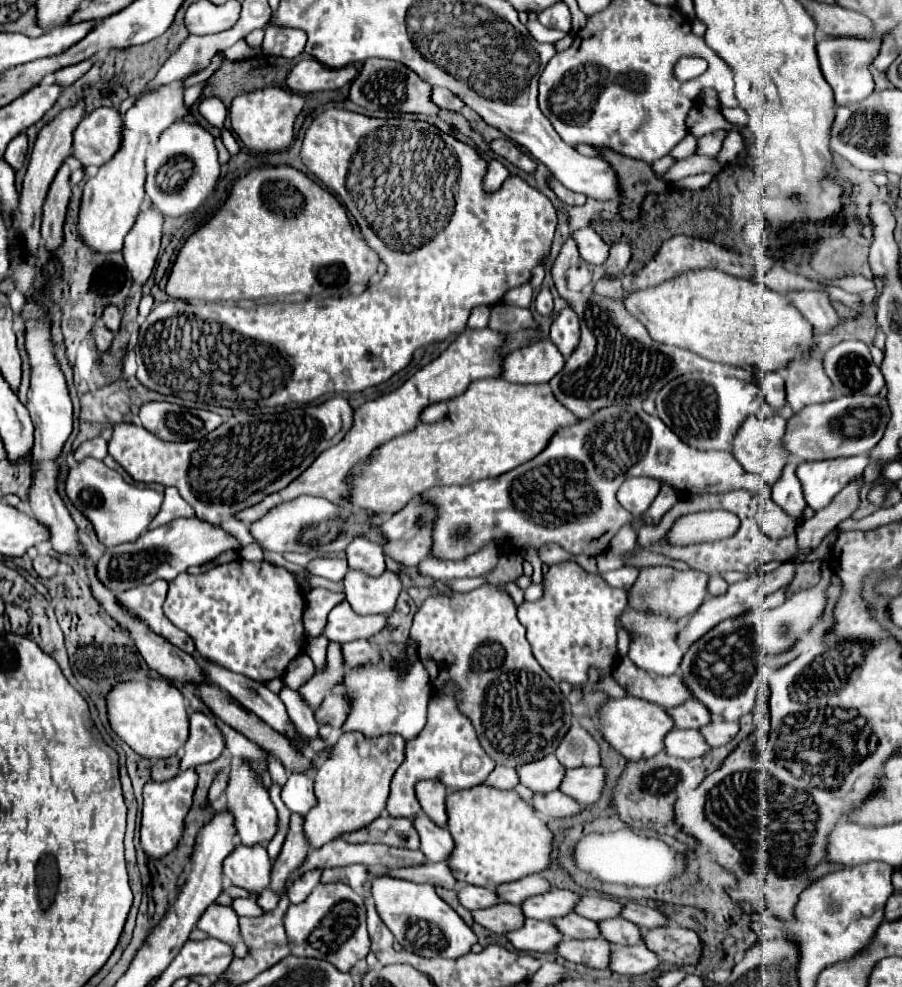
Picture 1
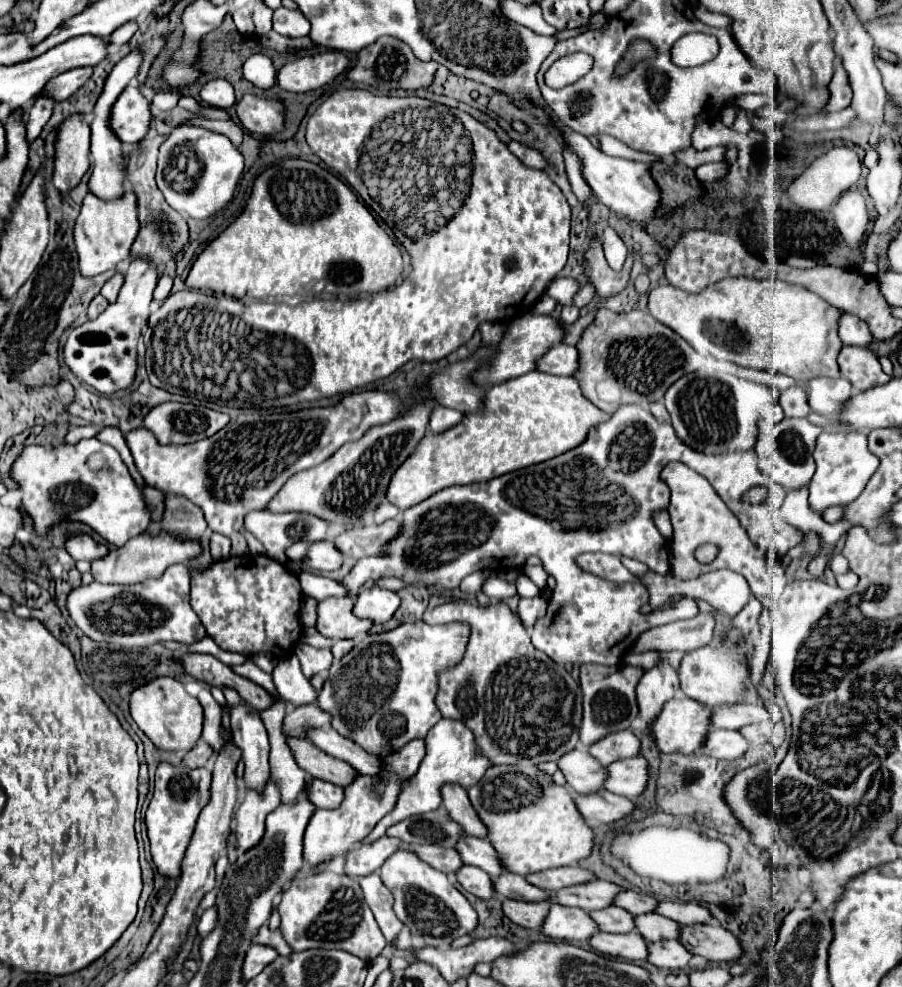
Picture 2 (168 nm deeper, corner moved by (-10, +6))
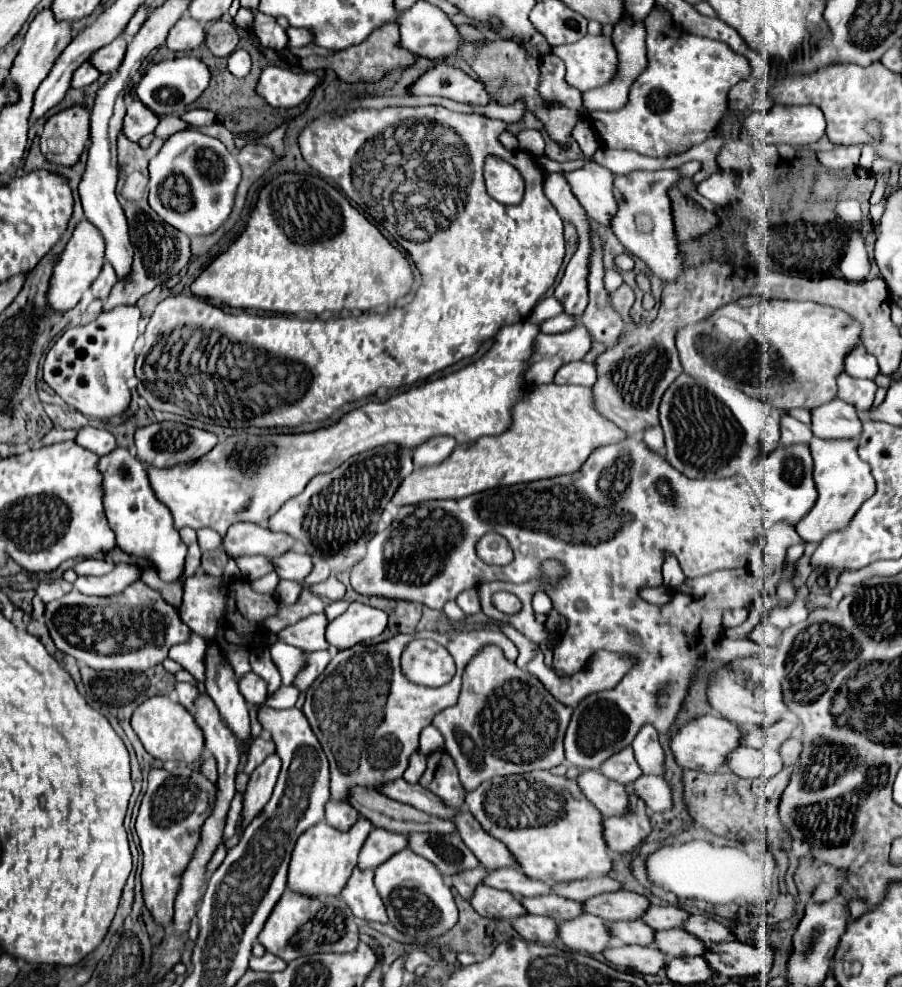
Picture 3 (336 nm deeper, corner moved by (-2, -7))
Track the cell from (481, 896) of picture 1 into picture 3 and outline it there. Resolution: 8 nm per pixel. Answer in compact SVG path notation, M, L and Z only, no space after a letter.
M557 894L535 896L535 898L521 898L521 904L527 908L529 914L543 914L557 922L565 922L583 914L583 904L573 902L569 898L559 898Z

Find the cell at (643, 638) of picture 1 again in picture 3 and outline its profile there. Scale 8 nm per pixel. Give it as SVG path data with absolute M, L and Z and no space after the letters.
M645 726L635 736L633 750L635 750L635 758L643 774L653 774L653 776L665 774L665 752L659 744L659 736L653 726Z

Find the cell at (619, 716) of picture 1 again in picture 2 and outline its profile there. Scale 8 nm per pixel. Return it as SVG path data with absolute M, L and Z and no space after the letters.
M677 697L677 699L669 699L661 713L657 715L657 721L653 721L653 725L649 725L651 735L655 739L655 745L661 753L693 753L697 749L701 749L705 735L711 727L709 723L709 715L711 709L689 699L689 697Z

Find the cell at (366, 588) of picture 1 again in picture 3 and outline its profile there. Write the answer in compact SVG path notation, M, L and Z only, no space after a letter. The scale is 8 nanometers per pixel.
M351 602L347 612L337 616L327 626L327 642L331 648L345 650L363 640L377 638L387 626L387 614L373 606Z

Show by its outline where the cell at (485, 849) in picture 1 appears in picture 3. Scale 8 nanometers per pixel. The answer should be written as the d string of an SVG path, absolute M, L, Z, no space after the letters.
M533 770L527 774L513 776L495 776L483 782L477 790L465 794L465 808L479 820L485 832L501 840L517 858L519 870L541 882L567 882L581 878L597 878L605 876L611 870L611 858L607 854L607 842L603 838L603 814L589 804L589 800L581 794L581 788L575 780L567 776L555 776L547 770Z

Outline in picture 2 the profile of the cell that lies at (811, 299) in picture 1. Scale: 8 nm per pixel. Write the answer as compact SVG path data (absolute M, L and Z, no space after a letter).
M841 311L839 337L845 345L861 345L861 347L869 347L869 341L873 339L869 327L849 311Z

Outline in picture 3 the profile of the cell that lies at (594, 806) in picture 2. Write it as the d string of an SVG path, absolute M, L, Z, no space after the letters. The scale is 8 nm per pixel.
M635 794L629 798L629 814L621 818L605 818L605 840L617 854L633 852L651 832L647 808Z

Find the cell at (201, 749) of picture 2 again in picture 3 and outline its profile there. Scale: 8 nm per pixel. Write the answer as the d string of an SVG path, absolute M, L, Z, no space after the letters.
M205 754L205 762L201 766L201 772L211 780L211 782L217 782L217 762L211 754Z

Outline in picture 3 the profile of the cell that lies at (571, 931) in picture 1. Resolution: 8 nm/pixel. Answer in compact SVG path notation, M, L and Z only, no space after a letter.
M623 920L623 922L611 922L609 930L613 936L621 938L623 944L639 944L639 946L651 946L655 930L647 926L641 920Z

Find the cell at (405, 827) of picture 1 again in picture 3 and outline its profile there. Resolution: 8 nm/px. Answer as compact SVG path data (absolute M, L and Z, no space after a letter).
M411 834L409 848L419 856L431 860L445 878L459 874L461 870L473 870L479 866L475 854L465 846L459 834Z

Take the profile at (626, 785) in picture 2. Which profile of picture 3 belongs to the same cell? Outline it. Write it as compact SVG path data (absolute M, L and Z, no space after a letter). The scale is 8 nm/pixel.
M643 774L637 782L633 782L633 790L639 798L645 800L651 812L667 812L673 806L671 786L667 784L665 778Z

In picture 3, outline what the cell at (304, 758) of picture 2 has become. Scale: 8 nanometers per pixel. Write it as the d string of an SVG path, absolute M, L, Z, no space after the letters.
M355 788L349 804L359 810L373 826L385 828L399 834L413 834L413 832L435 832L435 834L455 834L457 828L451 820L433 818L409 804L393 802L385 798L385 794L369 788Z

